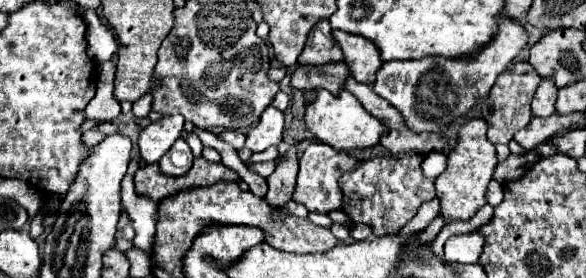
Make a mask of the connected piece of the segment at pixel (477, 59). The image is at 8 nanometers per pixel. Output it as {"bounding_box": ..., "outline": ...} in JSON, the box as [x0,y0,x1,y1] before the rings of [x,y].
{"bounding_box":[372,16,528,132],"outline":[[[498,16],[498,32],[474,54],[466,58],[426,56],[420,60],[390,60],[384,62],[372,84],[372,90],[388,100],[400,114],[404,124],[420,132],[440,132],[462,118],[480,98],[486,98],[498,74],[502,74],[520,50],[528,44],[528,32],[518,18]]]}

